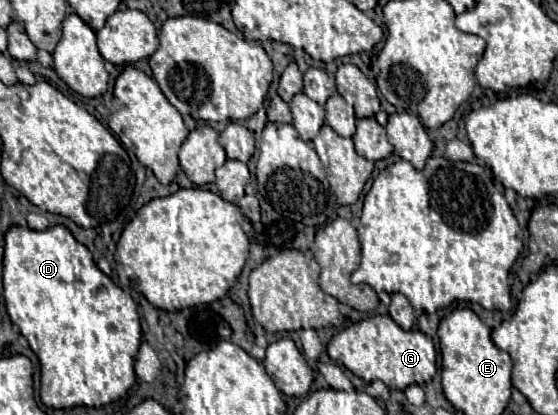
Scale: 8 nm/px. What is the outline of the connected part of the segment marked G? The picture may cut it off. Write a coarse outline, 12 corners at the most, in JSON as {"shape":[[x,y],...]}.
{"shape":[[390,316],[360,320],[328,356],[390,390],[436,374],[434,342]]}

